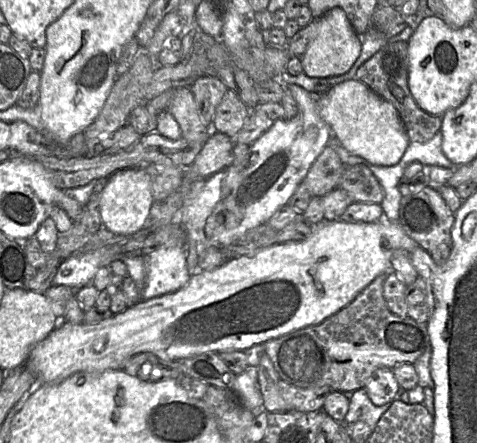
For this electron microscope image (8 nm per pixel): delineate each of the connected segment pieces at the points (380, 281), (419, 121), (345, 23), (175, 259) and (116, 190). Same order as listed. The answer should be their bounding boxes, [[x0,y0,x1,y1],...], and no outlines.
[[263,275,430,392],[354,41,441,143],[301,8,362,78],[141,243,191,300],[99,168,153,236]]

